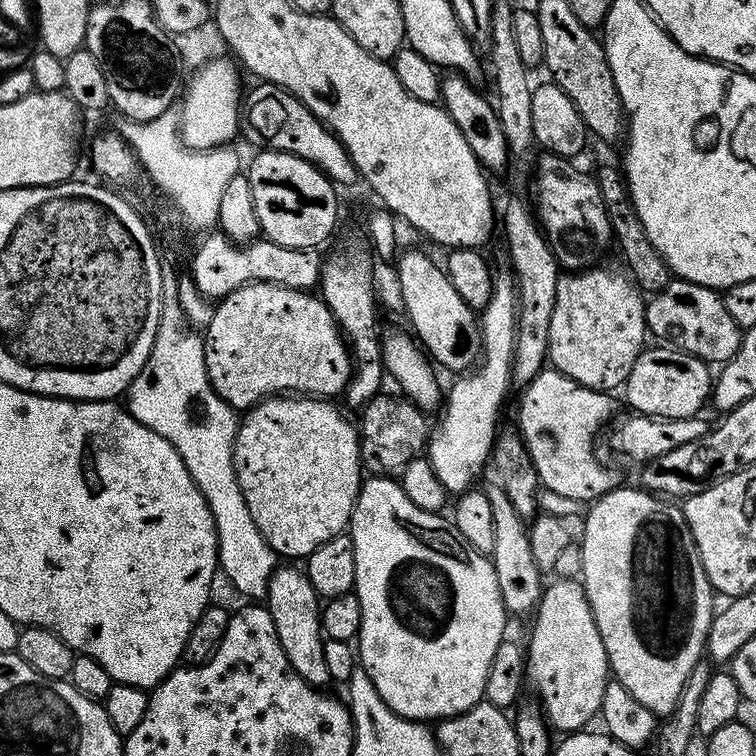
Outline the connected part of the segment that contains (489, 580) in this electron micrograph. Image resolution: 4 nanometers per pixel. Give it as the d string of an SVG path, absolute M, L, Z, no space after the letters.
M372 476L361 483L360 493L352 511L350 535L354 546L354 574L356 575L354 591L362 606L358 660L363 671L367 672L368 677L374 682L382 702L386 702L390 710L394 710L405 720L417 722L429 722L428 720L439 722L445 716L457 716L470 710L475 704L481 703L484 700L486 674L490 674L490 662L494 662L494 650L498 650L500 643L506 639L506 632L504 632L506 609L502 602L502 594L498 590L498 578L491 559L485 553L470 547L447 515L440 512L427 512L414 506L414 502L406 498L403 486L387 476Z

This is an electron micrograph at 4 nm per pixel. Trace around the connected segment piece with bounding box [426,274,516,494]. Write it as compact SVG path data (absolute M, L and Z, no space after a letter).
M497 275L492 285L490 302L479 313L478 327L480 329L480 346L482 355L478 363L467 374L461 375L460 380L452 389L447 389L446 403L443 405L444 417L440 425L435 425L427 442L426 455L429 462L434 466L434 472L438 474L438 480L450 494L459 494L468 491L477 483L476 468L489 463L492 455L492 445L496 443L498 427L496 419L500 416L500 407L504 404L504 394L510 385L512 377L512 351L516 341L516 285L511 275Z

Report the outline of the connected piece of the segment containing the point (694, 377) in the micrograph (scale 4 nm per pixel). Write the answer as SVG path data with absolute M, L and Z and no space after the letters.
M671 346L645 347L640 357L634 362L634 370L630 370L627 384L623 385L622 393L628 399L633 413L641 416L660 416L666 418L690 418L697 415L700 407L710 400L714 387L714 376L705 361L691 356L689 352Z

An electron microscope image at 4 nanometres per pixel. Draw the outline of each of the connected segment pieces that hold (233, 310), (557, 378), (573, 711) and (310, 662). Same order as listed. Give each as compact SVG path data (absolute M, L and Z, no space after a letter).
M255 280L253 284L243 284L238 286L238 290L226 294L213 308L216 309L213 310L212 317L208 320L208 329L203 329L202 332L206 374L210 378L213 390L234 410L247 410L253 404L260 403L261 400L281 394L303 394L317 398L336 398L348 387L348 379L352 377L354 371L352 353L348 351L348 345L344 335L340 332L340 327L337 326L336 320L332 316L332 311L324 305L324 301L319 295L302 288L287 288L285 284L271 284L265 280Z
M551 366L523 385L521 392L524 393L520 396L518 431L524 437L524 445L528 447L545 489L563 497L595 502L613 488L621 487L619 470L607 468L596 457L596 448L592 445L600 427L616 408L616 400L612 397L615 395L582 386Z
M553 579L553 584L543 589L540 602L534 610L536 621L532 624L532 637L526 643L526 659L528 661L527 679L536 687L538 703L544 709L549 725L557 733L571 734L579 732L593 719L597 719L602 706L602 694L606 694L606 686L610 683L610 669L606 646L602 642L602 634L594 622L592 607L588 605L588 596L584 593L583 583L579 579Z
M277 567L268 579L266 607L282 642L282 650L294 671L314 688L323 689L333 683L330 669L326 666L326 637L320 625L321 597L316 595L307 571L296 568Z

